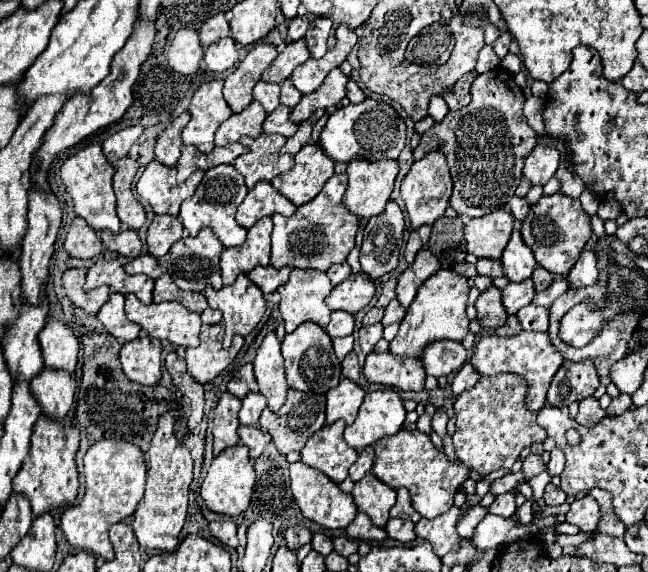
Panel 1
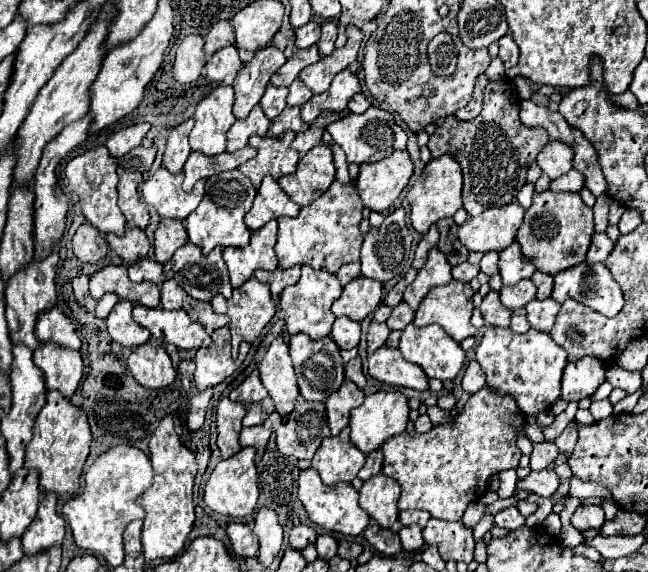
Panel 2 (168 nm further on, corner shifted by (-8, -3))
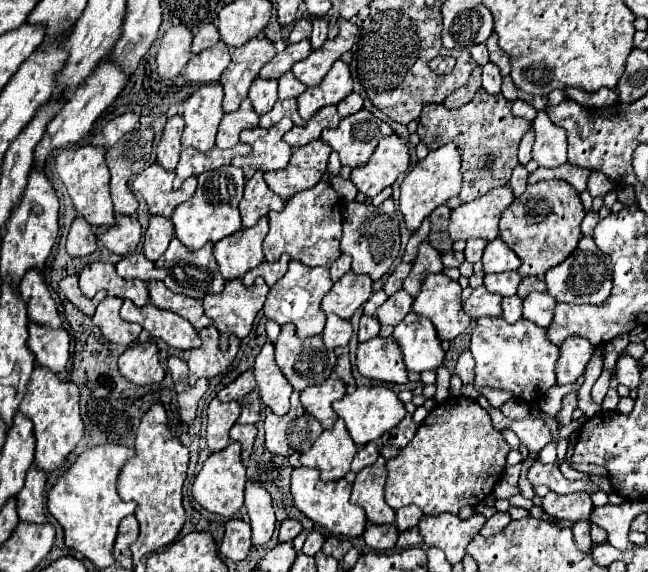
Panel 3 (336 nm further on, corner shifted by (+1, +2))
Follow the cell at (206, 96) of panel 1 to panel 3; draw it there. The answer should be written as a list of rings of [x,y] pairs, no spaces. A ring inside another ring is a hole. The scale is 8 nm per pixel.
[[[205,84],[187,98],[183,112],[185,130],[181,136],[183,146],[197,150],[211,150],[215,146],[215,134],[223,118],[221,100],[221,84]]]

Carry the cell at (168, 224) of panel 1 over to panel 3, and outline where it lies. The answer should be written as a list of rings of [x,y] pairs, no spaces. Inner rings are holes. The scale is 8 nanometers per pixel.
[[[151,216],[149,228],[143,236],[143,254],[155,262],[169,246],[173,238],[173,222],[163,216]]]

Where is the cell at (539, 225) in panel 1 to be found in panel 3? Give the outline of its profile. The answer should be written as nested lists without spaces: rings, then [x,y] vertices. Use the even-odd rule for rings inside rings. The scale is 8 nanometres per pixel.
[[[545,180],[529,184],[527,190],[511,202],[499,222],[499,236],[519,256],[521,276],[543,278],[545,272],[561,264],[575,248],[581,238],[579,218],[583,220],[585,208],[579,200],[579,192],[563,180]]]

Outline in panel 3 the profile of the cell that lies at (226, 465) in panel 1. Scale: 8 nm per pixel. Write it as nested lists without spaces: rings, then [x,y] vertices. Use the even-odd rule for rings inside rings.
[[[231,442],[227,448],[211,454],[205,460],[201,472],[193,482],[193,496],[209,512],[231,518],[243,506],[243,488],[245,488],[245,466],[241,464],[241,446],[239,442]]]

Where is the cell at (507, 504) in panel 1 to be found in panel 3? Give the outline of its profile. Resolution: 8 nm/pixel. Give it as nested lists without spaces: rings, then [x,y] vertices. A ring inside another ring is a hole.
[[[495,512],[495,514],[485,522],[485,526],[481,528],[481,534],[483,534],[483,536],[493,536],[493,534],[501,532],[509,522],[511,522],[511,518],[509,518],[507,512]]]

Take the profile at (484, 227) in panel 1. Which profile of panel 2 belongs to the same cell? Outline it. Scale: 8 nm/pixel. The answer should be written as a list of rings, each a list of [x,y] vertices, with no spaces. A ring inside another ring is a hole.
[[[520,205],[488,209],[484,211],[484,215],[470,217],[470,221],[460,225],[458,239],[470,251],[502,253],[516,239],[522,217],[524,209]]]

